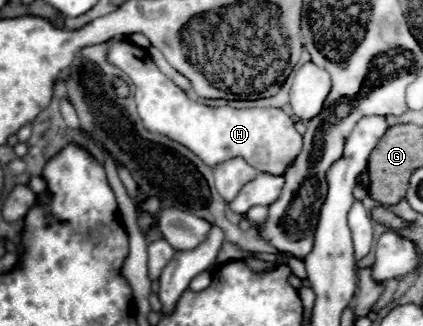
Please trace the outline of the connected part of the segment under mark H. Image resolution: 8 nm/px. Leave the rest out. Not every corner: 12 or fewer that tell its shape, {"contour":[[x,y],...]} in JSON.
{"contour":[[112,39],[146,129],[212,169],[282,175],[302,135],[282,109],[206,107],[146,49]]}

